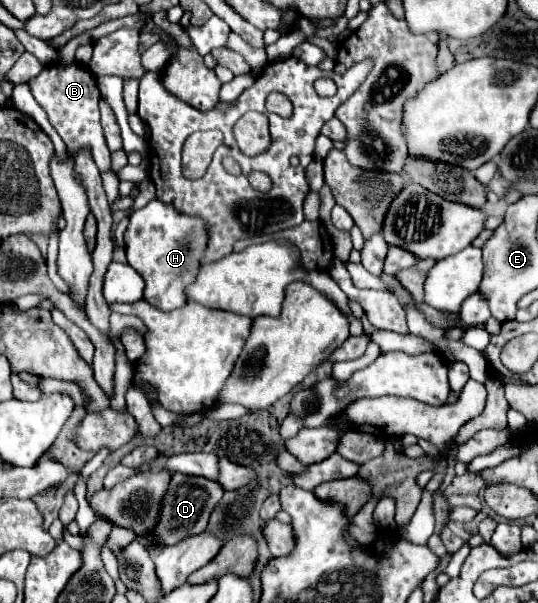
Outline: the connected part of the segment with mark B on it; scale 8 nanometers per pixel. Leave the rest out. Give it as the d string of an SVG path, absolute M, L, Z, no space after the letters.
M74 63L72 67L44 67L44 71L30 81L32 95L36 101L46 109L50 123L58 131L58 135L64 139L66 147L76 153L80 147L92 147L94 161L100 171L110 169L110 149L106 147L102 127L100 127L100 91L96 87L96 77L80 63Z

